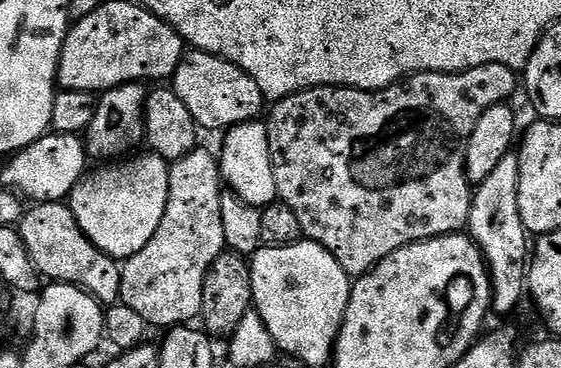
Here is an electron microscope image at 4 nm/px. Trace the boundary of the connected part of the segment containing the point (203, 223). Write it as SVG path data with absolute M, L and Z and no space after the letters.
M196 148L183 159L170 163L169 200L165 204L165 216L161 216L161 224L157 224L153 240L149 240L149 244L145 244L141 252L122 263L119 302L133 308L133 312L138 312L141 320L145 320L151 328L174 328L191 324L202 315L201 292L205 276L213 260L217 260L217 256L225 252L225 228L221 228L221 196L225 193L225 183L218 157L203 149Z

